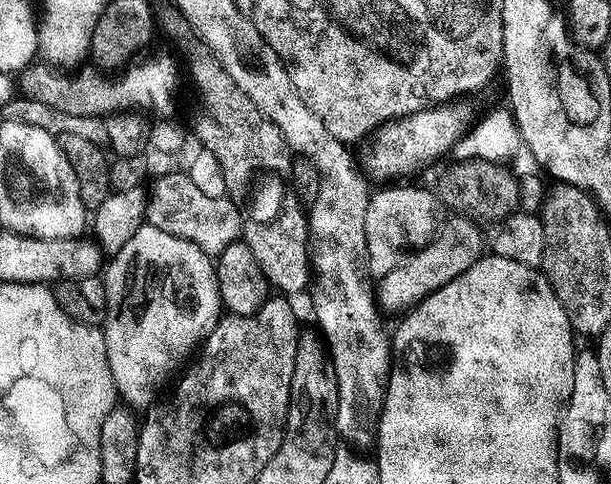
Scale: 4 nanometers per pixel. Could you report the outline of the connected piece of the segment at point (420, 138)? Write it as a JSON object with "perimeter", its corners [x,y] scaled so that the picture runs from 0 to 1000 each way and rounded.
{"perimeter":[[[733,211],[696,223],[691,231],[678,231],[658,248],[643,248],[622,262],[606,291],[607,322],[597,324],[594,335],[591,331],[592,353],[609,374],[646,376],[651,364],[666,364],[682,353],[691,339],[715,329],[730,306],[733,312],[743,300],[773,254],[771,223],[758,213],[764,211]]]}

